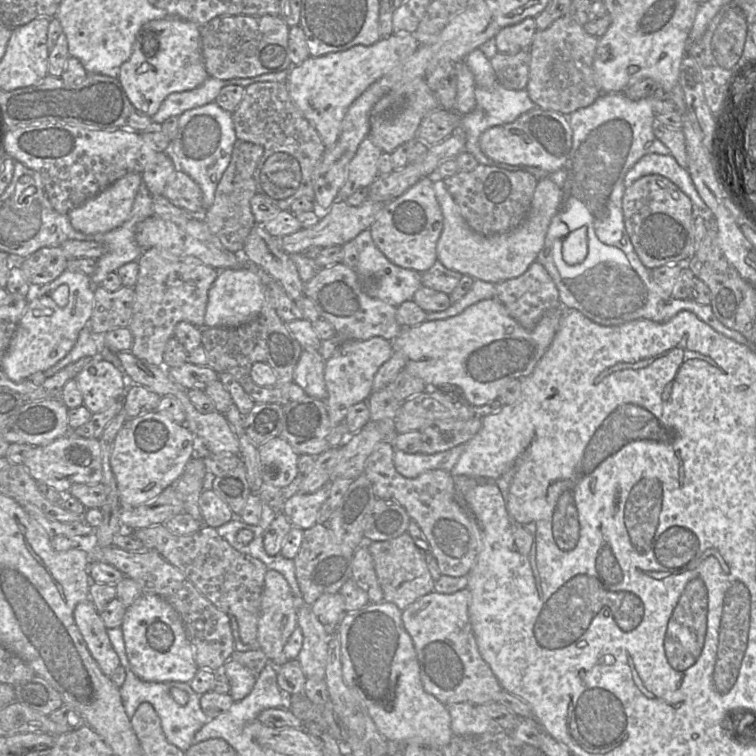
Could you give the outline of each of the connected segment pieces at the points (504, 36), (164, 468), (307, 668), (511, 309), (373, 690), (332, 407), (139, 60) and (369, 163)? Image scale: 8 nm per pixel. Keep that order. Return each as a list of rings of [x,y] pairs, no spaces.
[[[526,18],[521,22],[504,27],[493,38],[499,52],[517,54],[521,50],[528,50],[537,27],[534,18]]]
[[[159,412],[127,420],[108,444],[108,463],[123,508],[136,507],[157,497],[182,475],[188,462],[200,452],[200,439],[187,426]]]
[[[308,605],[298,607],[297,623],[303,634],[302,648],[295,660],[309,677],[324,678],[329,635]]]
[[[538,262],[532,263],[521,276],[497,284],[494,298],[500,301],[509,315],[527,330],[532,330],[545,314],[562,308],[555,283]]]
[[[386,601],[343,614],[336,627],[342,678],[388,741],[444,747],[454,737],[451,716],[447,705],[424,689],[415,647],[401,617],[402,611]]]
[[[381,337],[367,340],[346,340],[325,360],[324,380],[327,389],[325,400],[332,425],[344,422],[351,406],[368,399],[373,390],[373,382],[378,369],[390,359],[394,352],[392,342]]]
[[[170,16],[142,26],[130,57],[121,65],[117,76],[137,110],[152,117],[168,95],[192,90],[210,77],[202,57],[200,27]]]
[[[367,138],[360,143],[354,157],[349,163],[346,181],[337,193],[335,202],[345,202],[356,190],[369,187],[377,179],[379,176],[377,162],[382,153],[383,152]]]

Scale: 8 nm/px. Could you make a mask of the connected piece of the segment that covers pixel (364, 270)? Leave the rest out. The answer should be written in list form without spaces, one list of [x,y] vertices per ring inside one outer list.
[[[369,230],[362,231],[353,241],[359,252],[359,261],[355,270],[362,290],[368,296],[379,299],[393,307],[413,299],[415,292],[422,286],[421,273],[391,263],[373,242]]]

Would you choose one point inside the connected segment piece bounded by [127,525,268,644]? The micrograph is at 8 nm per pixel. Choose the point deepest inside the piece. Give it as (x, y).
(233, 582)

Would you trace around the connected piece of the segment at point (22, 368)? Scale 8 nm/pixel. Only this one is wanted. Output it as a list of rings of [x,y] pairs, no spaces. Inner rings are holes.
[[[68,269],[52,282],[34,287],[2,360],[1,370],[8,378],[25,380],[49,369],[70,352],[81,330],[88,325],[96,287],[90,276]]]

